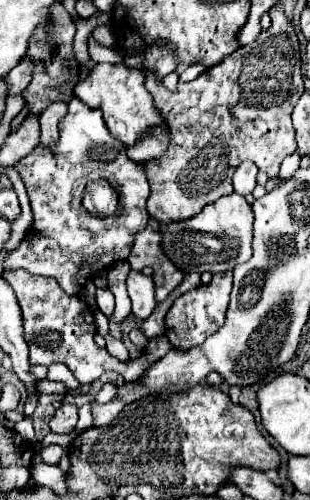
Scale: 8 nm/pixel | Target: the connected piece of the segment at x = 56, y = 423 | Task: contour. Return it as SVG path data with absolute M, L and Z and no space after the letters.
M61 403L61 407L51 417L49 427L53 433L71 433L75 429L75 423L77 423L77 405Z

